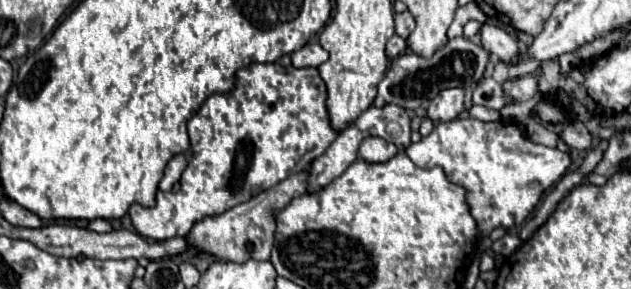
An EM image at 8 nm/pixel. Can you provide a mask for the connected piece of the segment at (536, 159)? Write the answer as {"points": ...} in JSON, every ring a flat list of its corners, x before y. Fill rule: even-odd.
{"points":[[472,117,434,125,434,131,428,137,424,137,420,143,412,143,406,149,406,155,422,169,432,169,436,165,442,167,446,177,452,183,462,185,468,191,468,203,470,203,474,219,478,221,480,235,490,235,492,229,496,229,496,227,522,225,532,215,532,211,536,209,544,191,550,189,556,181,560,181,560,177,574,163,570,153,528,141,528,137,522,133,522,129,512,121,482,123,482,121,472,119],[532,181,536,181,536,187,528,187,528,183,532,183]]}

